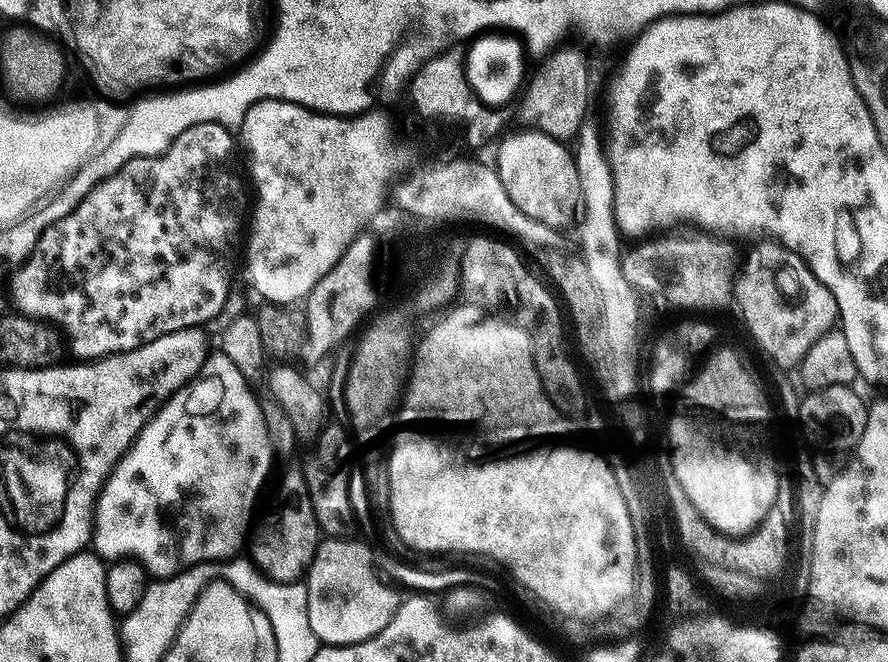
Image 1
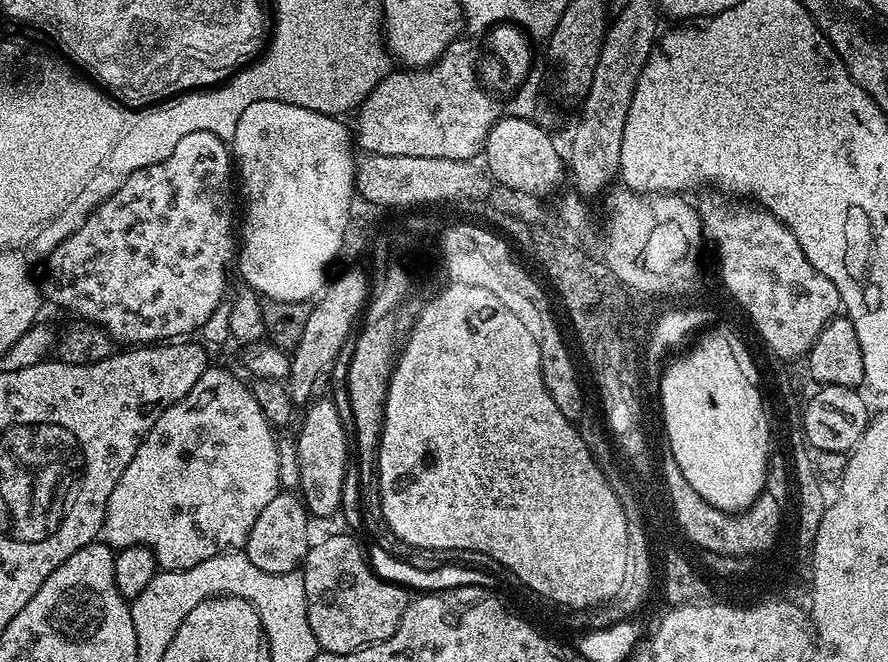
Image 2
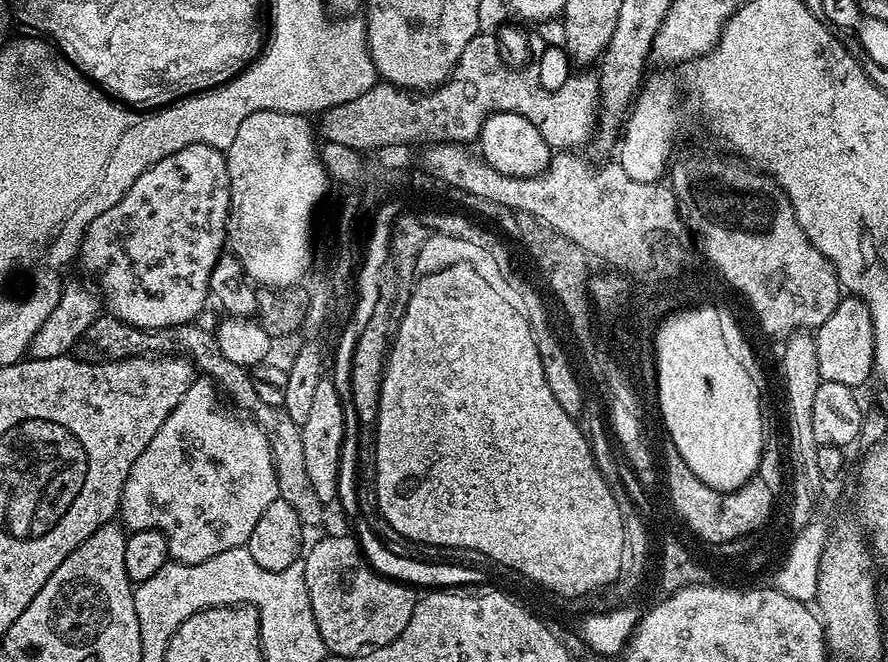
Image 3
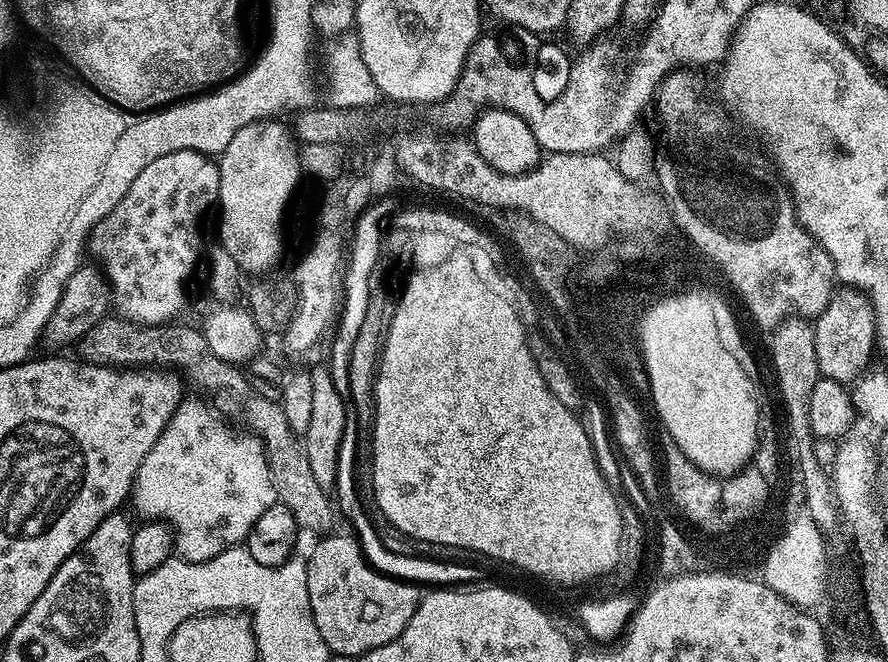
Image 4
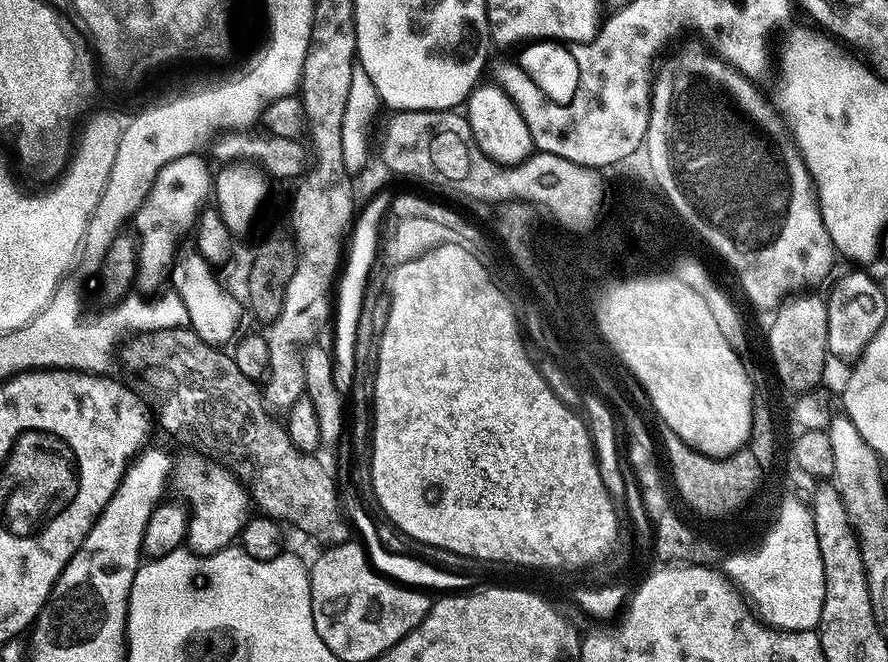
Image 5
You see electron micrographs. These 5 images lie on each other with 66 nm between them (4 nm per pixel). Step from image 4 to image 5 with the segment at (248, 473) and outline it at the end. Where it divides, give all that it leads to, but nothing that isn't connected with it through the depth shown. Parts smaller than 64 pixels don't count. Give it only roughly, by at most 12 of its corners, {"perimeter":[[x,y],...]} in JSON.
{"perimeter":[[196,452],[175,457],[170,484],[188,499],[186,544],[229,547],[250,519],[250,492]]}

